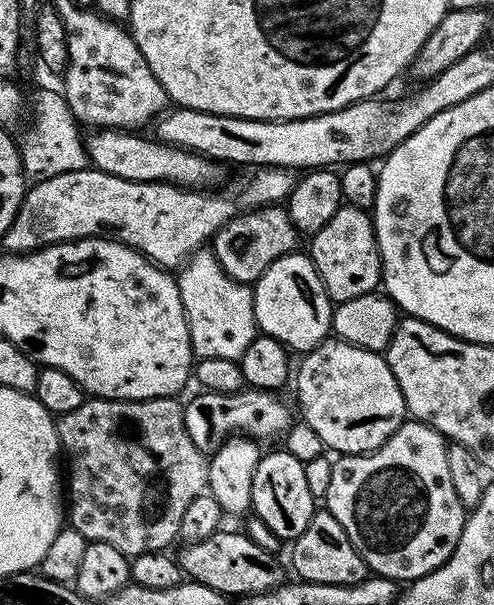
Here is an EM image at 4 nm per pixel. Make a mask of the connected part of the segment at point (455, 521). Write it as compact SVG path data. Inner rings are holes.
M408 419L377 450L360 456L340 455L334 461L326 511L341 522L349 542L374 575L396 582L420 580L453 554L465 509L453 490L447 445L440 432Z

